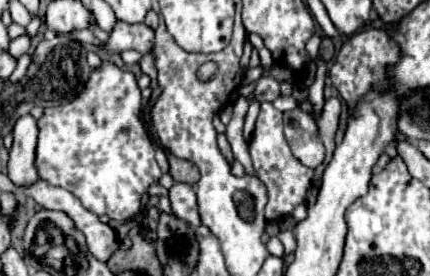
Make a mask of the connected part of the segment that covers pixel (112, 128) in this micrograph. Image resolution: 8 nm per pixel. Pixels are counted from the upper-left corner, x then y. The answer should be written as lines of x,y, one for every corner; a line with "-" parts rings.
103,63
101,69
93,71
89,83
75,101
45,109
45,115
37,123
39,143
35,165
39,177
49,185
71,191
83,203
83,207
95,215
107,215
115,221
131,219
141,207
141,195
151,183
157,183
161,177
153,143
143,125
141,91
137,87
137,79
131,71
123,71
113,63

